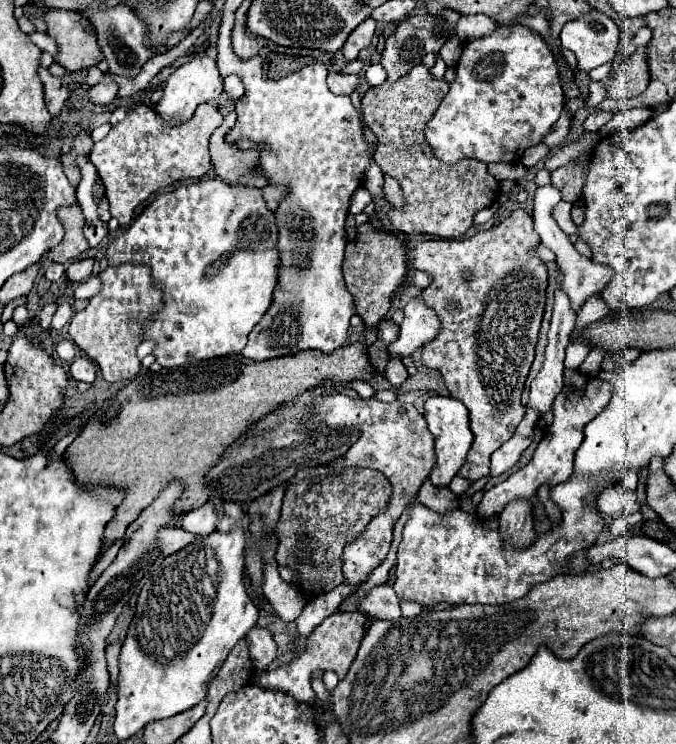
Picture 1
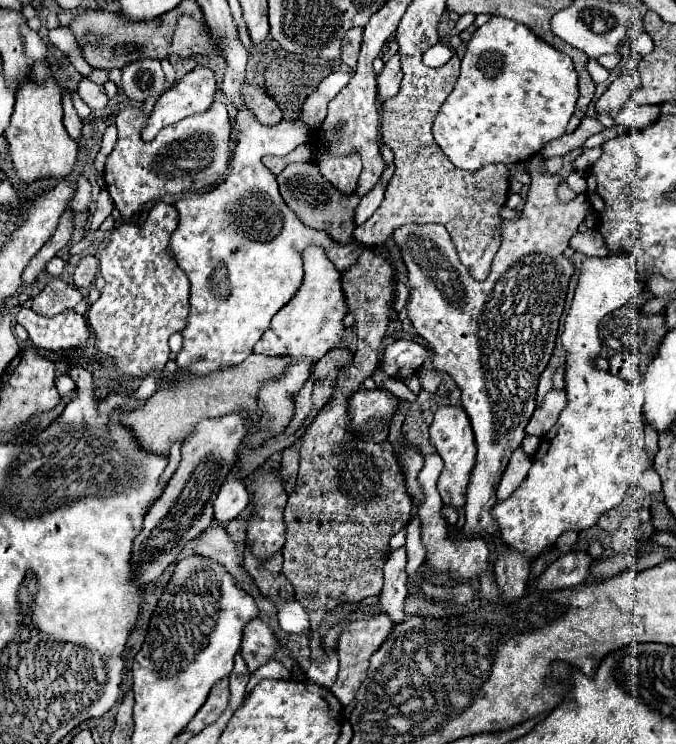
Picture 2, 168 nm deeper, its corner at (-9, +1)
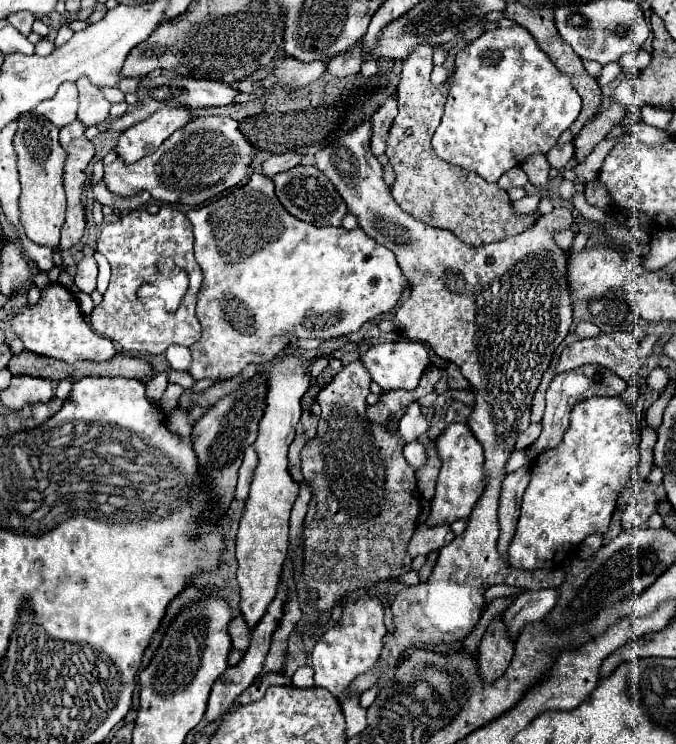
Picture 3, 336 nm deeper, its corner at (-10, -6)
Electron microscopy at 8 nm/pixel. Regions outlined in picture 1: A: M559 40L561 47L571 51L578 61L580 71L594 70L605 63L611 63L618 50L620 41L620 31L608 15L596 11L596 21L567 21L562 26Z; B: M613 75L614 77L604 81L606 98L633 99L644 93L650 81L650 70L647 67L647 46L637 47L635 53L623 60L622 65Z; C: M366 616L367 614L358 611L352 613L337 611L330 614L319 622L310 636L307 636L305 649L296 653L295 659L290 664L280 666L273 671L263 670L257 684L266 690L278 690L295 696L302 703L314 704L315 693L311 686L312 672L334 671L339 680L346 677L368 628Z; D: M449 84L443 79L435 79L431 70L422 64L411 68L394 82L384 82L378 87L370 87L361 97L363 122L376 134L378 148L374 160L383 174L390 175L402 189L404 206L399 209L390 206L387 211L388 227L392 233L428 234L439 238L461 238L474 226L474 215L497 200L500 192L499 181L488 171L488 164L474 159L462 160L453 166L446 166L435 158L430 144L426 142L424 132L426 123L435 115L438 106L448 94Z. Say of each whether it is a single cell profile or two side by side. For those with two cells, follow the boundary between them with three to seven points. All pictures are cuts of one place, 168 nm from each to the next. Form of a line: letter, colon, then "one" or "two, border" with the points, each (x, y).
A: one
B: one
C: one
D: one

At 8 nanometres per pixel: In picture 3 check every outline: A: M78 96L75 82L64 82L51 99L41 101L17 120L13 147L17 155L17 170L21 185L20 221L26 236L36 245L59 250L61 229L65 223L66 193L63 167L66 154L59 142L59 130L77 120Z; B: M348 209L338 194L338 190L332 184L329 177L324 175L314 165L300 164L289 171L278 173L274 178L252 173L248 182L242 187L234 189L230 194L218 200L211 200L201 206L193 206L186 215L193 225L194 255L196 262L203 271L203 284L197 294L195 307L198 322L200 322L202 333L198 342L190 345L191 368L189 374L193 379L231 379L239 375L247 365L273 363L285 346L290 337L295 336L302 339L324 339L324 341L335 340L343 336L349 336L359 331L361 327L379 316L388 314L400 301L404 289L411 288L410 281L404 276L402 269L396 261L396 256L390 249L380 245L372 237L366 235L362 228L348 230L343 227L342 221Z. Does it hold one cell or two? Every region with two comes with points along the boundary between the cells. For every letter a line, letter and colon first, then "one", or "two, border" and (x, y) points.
A: two, border (25, 113), (46, 118), (59, 129)
B: two, border (272, 178), (271, 181), (277, 199), (293, 216), (316, 226), (342, 226)

